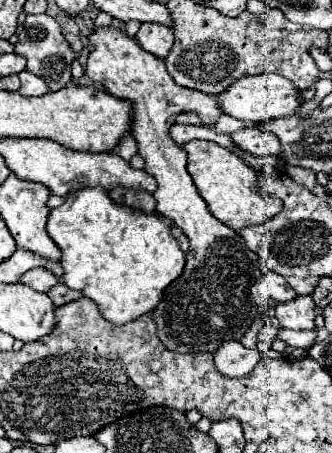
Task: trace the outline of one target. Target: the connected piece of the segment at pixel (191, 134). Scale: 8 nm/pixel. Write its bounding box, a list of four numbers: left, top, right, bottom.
[168,124,234,148]

